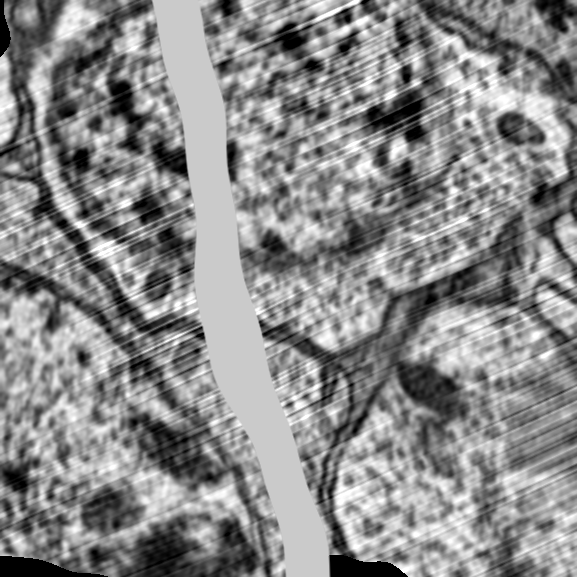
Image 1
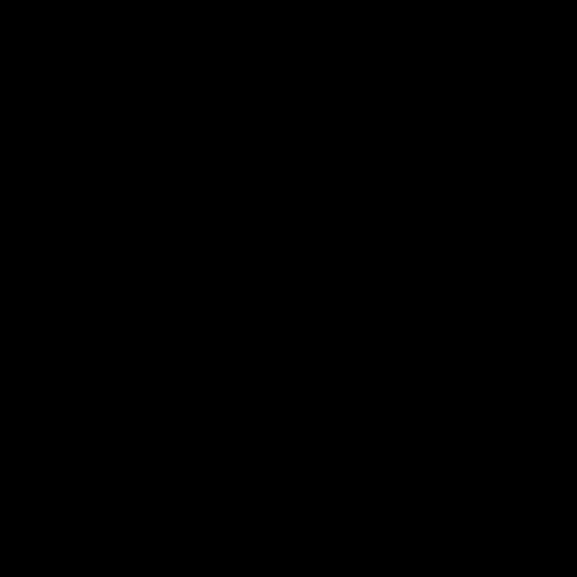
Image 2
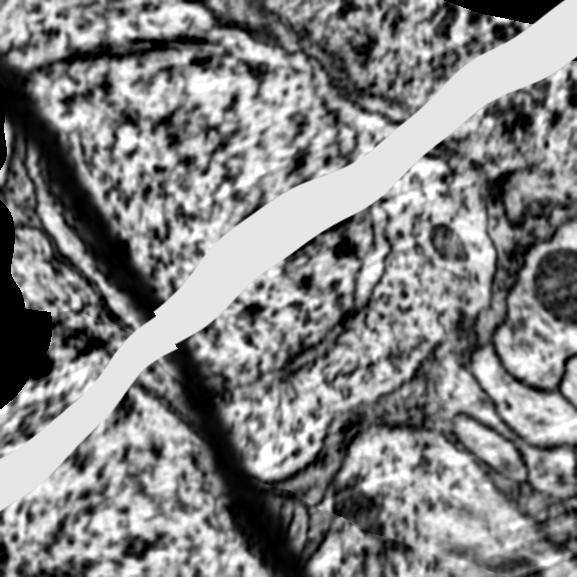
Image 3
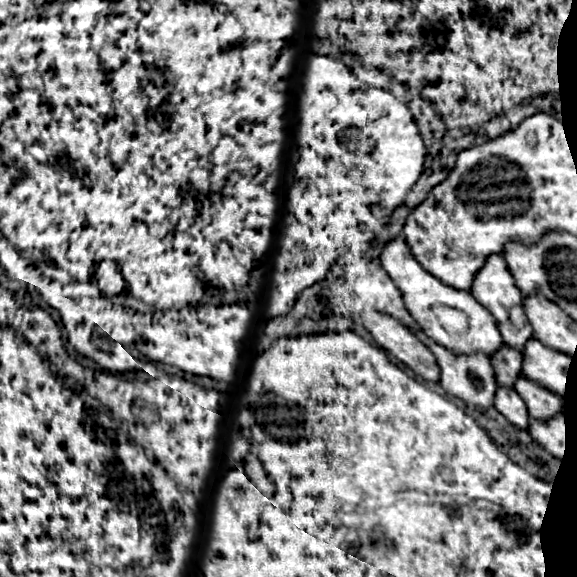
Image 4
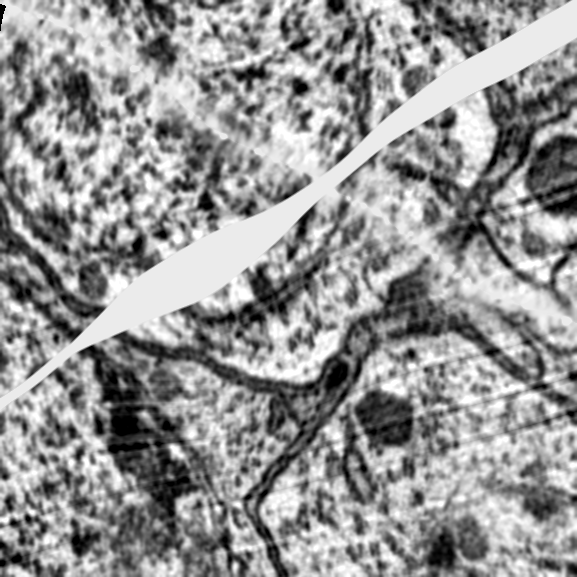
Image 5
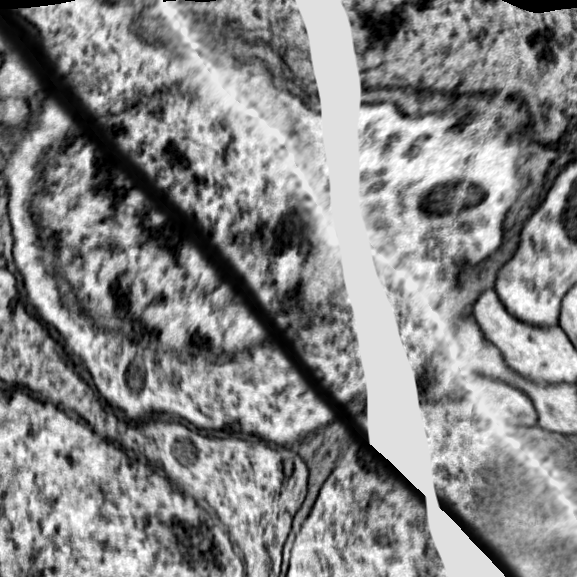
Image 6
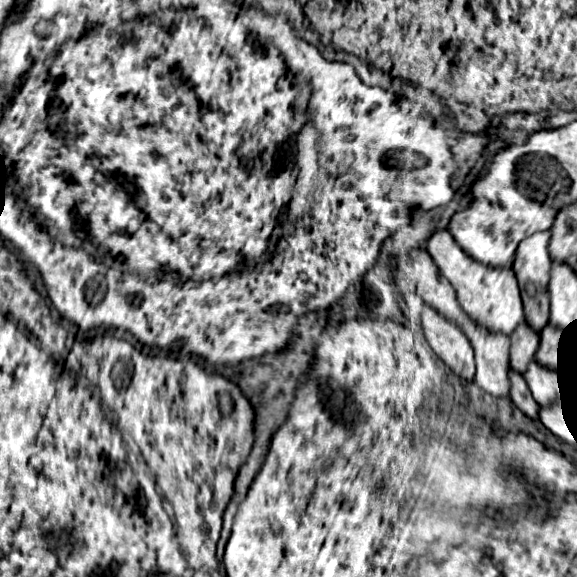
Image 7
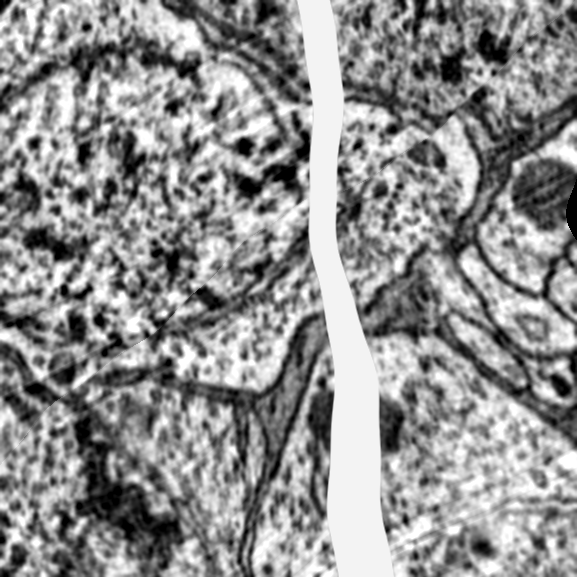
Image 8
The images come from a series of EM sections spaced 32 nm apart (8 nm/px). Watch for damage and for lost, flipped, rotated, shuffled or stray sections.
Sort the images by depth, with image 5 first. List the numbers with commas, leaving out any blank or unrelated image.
5, 4, 8, 3, 1, 6, 7

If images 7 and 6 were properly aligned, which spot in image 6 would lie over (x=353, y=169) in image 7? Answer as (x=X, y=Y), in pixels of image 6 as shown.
(x=383, y=225)

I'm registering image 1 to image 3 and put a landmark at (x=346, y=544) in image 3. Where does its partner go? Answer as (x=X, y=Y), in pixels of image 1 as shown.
(x=397, y=413)

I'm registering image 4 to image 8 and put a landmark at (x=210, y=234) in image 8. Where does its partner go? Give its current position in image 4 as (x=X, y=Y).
(x=246, y=180)

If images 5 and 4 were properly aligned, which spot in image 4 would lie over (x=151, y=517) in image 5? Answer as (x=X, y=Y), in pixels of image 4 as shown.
(x=154, y=566)

